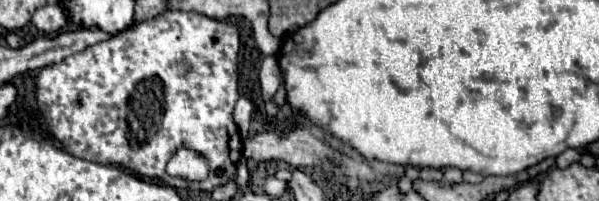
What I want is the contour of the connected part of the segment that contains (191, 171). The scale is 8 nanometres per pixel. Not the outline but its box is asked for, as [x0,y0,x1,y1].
[167,148,207,180]

